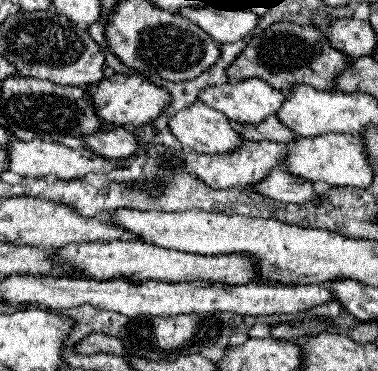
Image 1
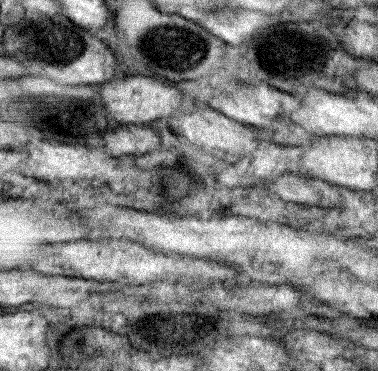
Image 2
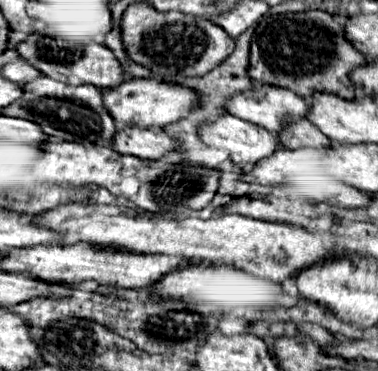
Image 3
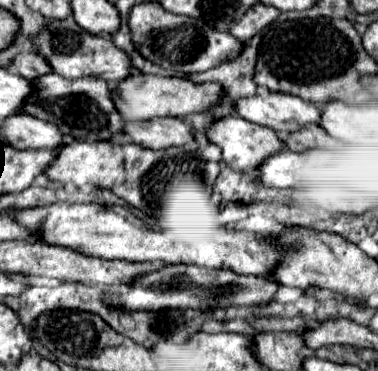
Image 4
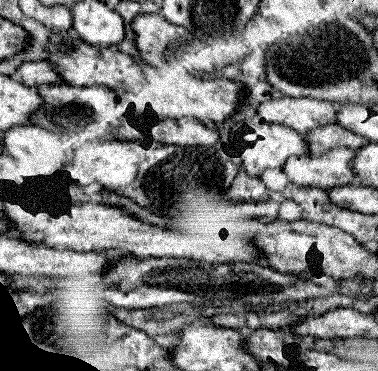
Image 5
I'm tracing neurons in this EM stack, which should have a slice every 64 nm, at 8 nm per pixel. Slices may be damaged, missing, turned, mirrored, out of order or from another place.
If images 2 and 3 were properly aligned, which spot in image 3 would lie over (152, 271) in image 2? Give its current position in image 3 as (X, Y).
(156, 271)

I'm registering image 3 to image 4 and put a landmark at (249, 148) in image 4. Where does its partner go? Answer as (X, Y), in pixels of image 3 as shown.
(261, 150)

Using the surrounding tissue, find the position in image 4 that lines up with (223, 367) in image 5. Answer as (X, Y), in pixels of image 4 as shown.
(216, 370)

